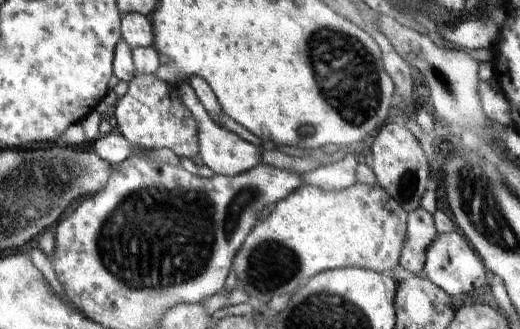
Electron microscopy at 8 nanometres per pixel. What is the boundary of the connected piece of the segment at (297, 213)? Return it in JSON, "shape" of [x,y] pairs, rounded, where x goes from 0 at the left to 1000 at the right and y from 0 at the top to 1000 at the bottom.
{"shape":[[[692,553],[662,578],[629,581],[612,562],[581,562],[519,635],[515,663],[500,666],[471,723],[450,790],[456,863],[469,875],[481,918],[510,936],[527,900],[562,897],[604,833],[638,815],[685,812],[727,830],[767,827],[769,766],[781,736],[785,647],[760,602],[727,559],[704,565]]]}

